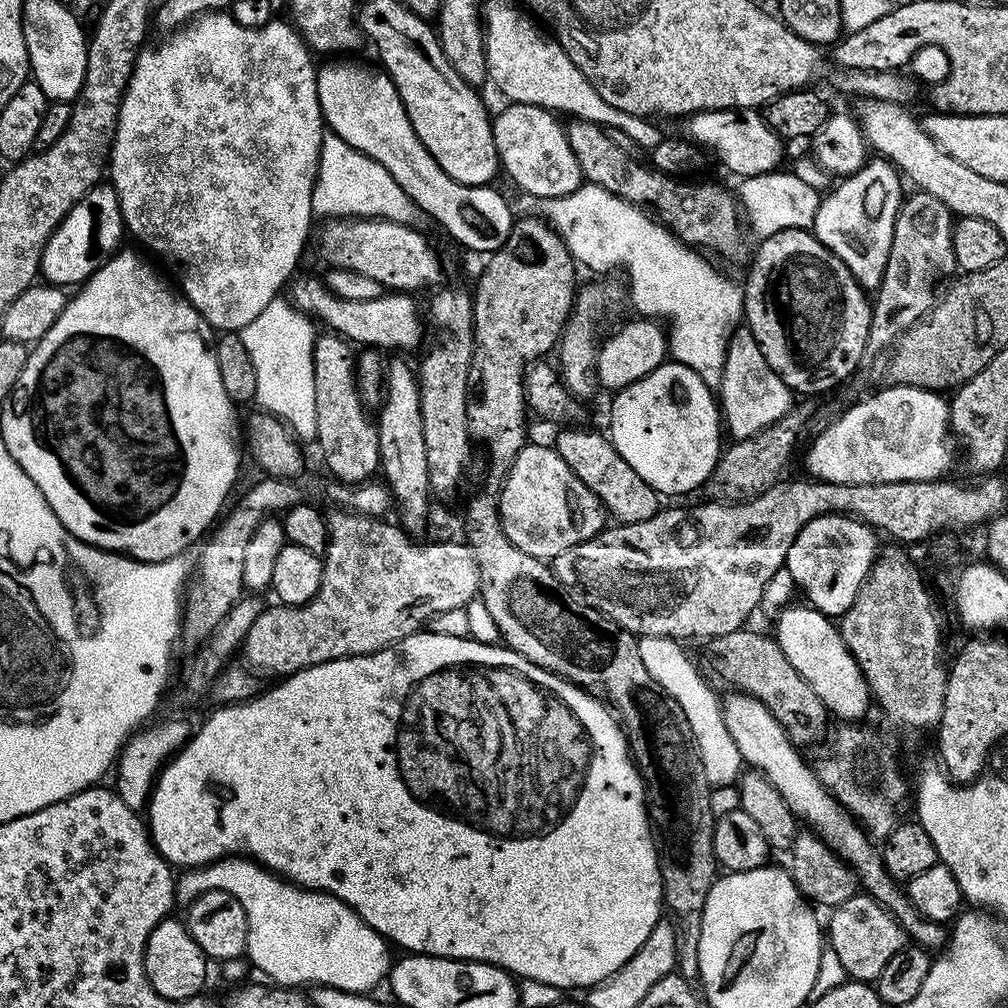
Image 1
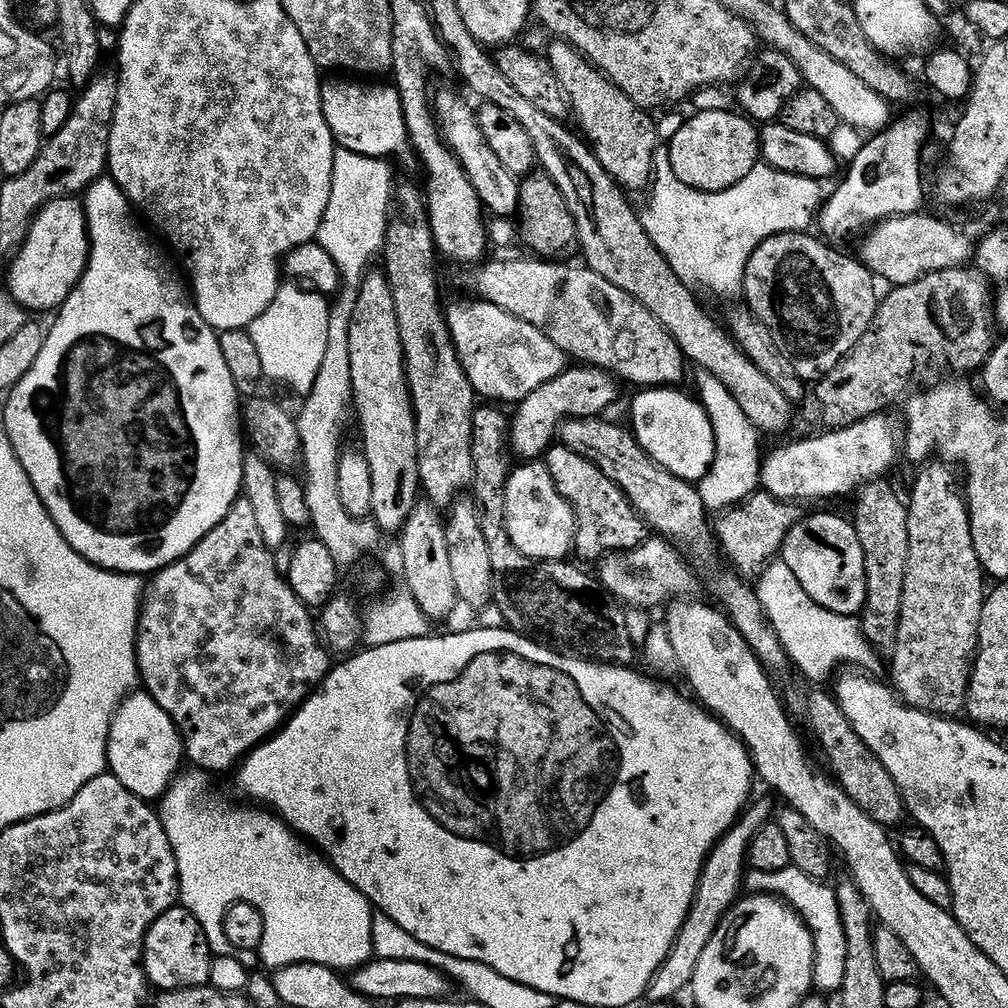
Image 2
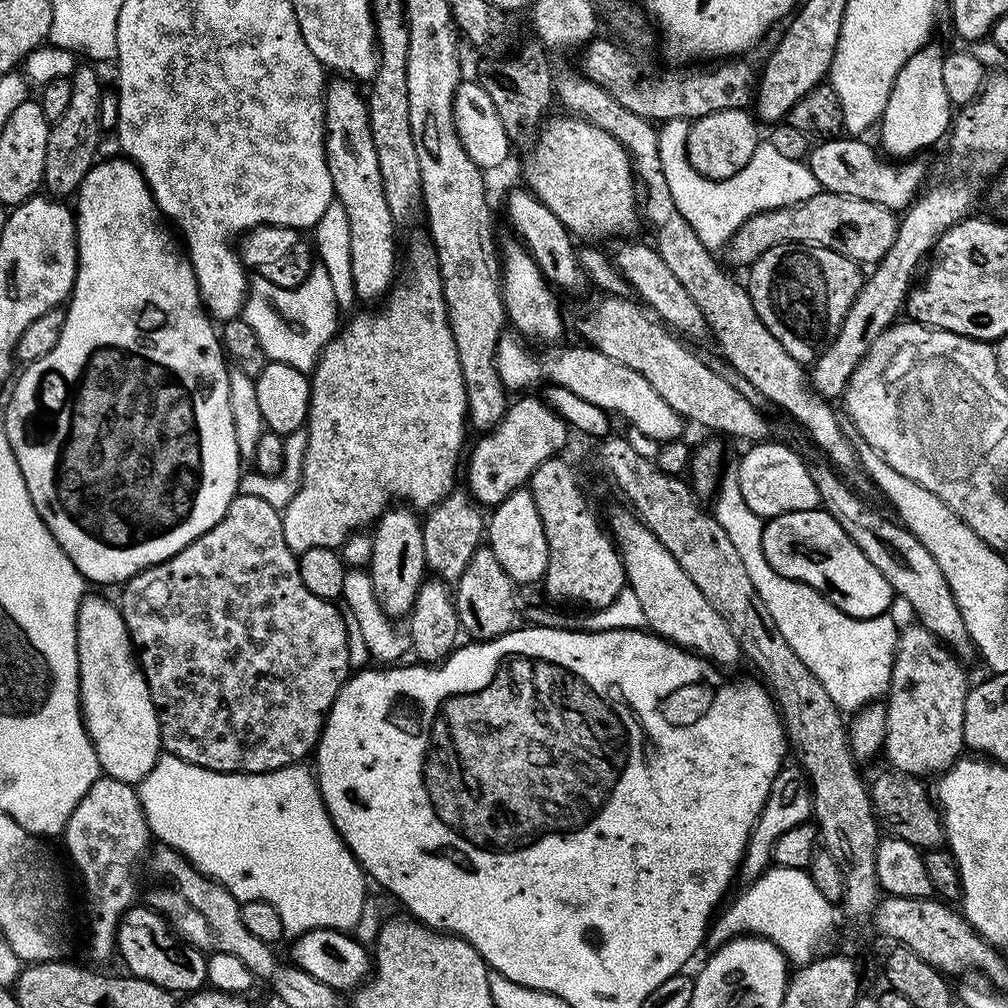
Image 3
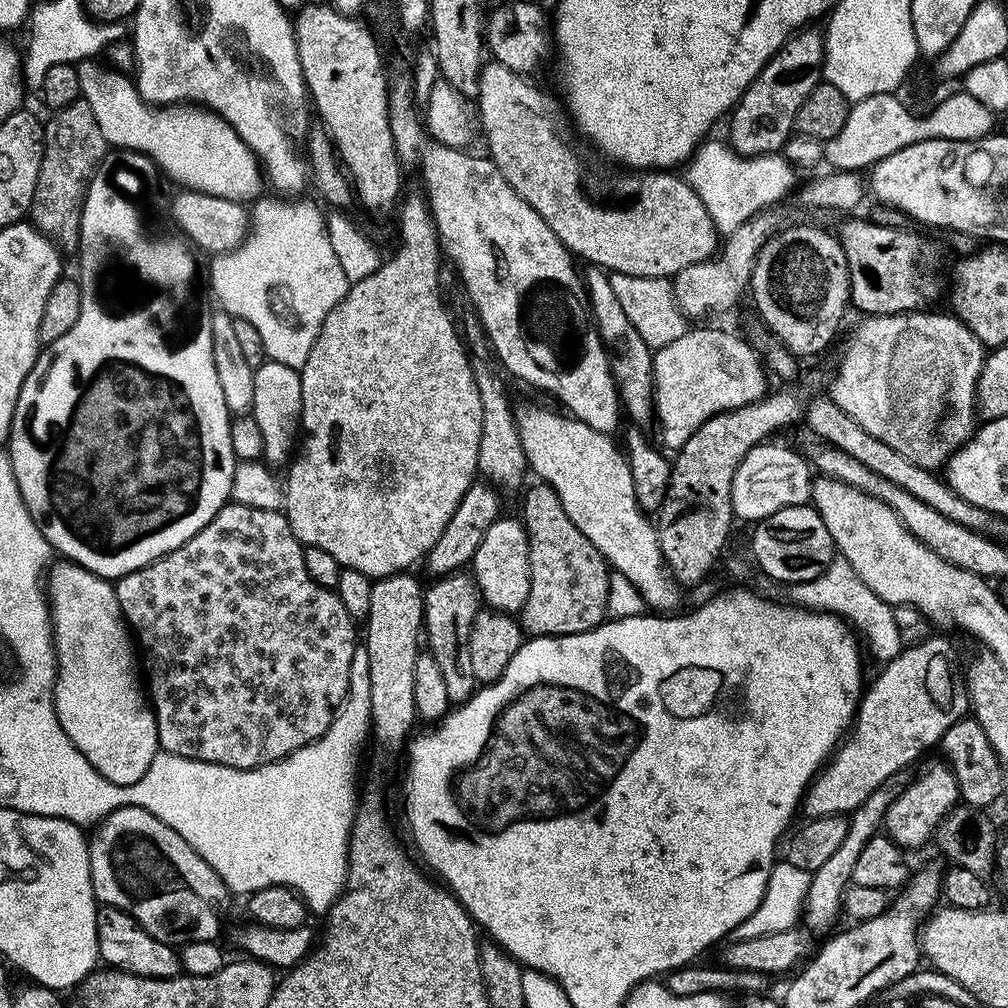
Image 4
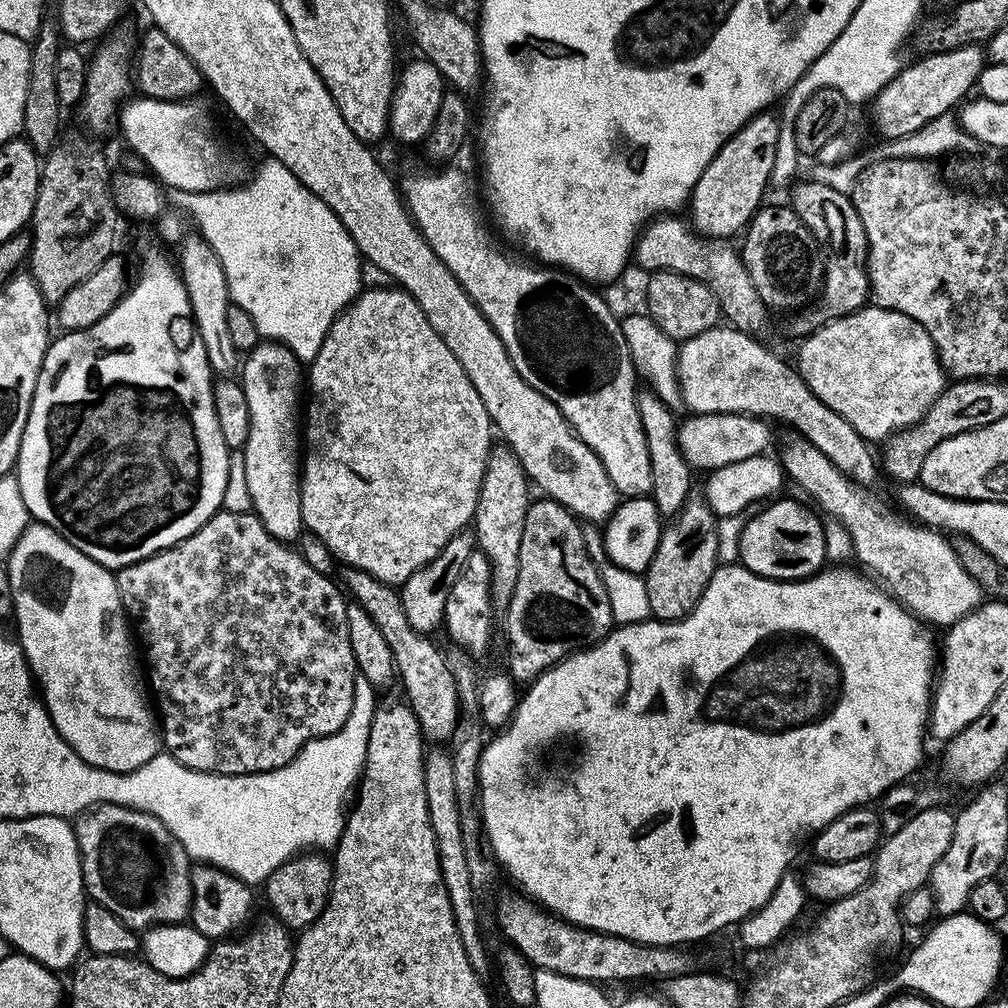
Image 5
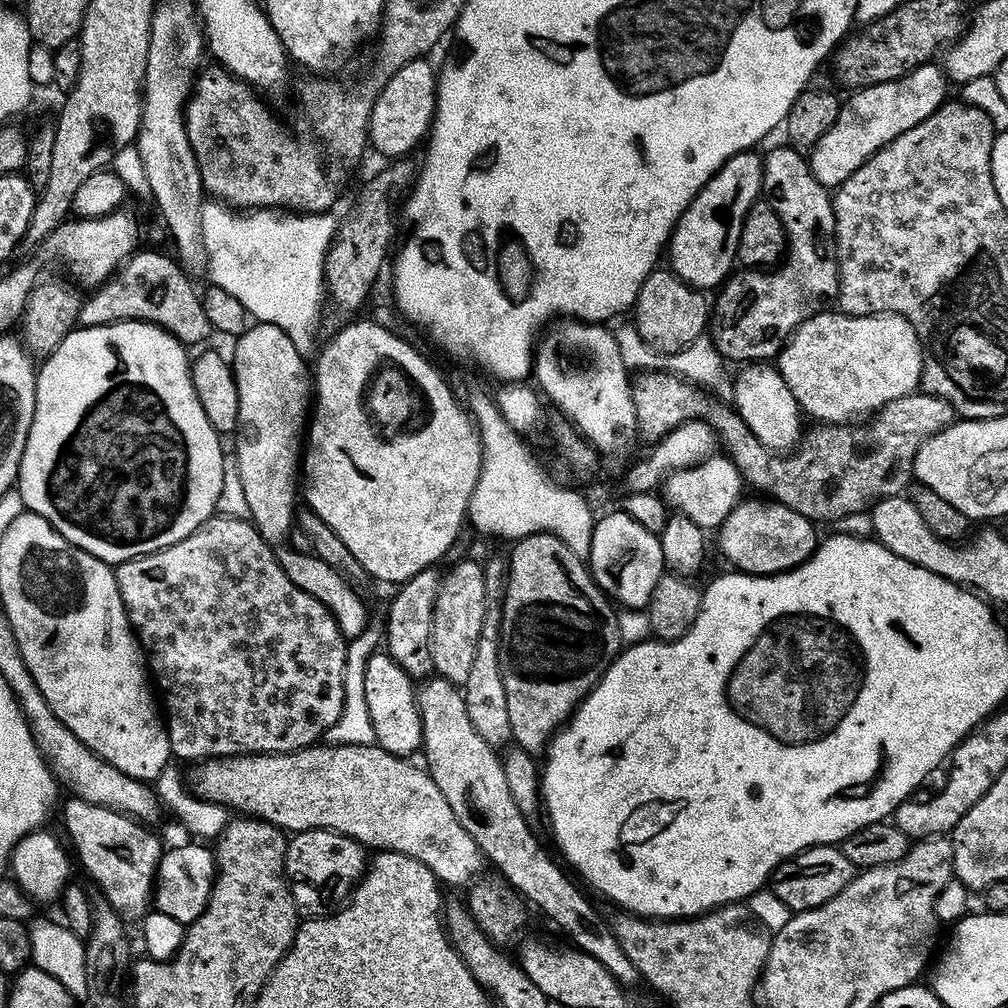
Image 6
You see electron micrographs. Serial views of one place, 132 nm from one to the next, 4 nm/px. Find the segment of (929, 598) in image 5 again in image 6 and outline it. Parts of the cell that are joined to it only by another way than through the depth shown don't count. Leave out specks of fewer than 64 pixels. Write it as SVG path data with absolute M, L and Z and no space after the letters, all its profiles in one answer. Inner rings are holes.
M752 362L740 373L736 372L734 379L734 407L740 413L740 417L750 426L754 438L762 442L772 452L787 454L799 445L802 439L802 427L800 419L802 413L800 404L790 394L790 386L782 378L779 368L768 362Z

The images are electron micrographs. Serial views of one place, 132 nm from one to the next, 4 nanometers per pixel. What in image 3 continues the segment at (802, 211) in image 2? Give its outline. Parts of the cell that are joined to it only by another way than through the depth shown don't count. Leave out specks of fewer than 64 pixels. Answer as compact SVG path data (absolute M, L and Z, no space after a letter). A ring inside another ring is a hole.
M687 119L665 120L659 125L662 170L666 174L666 182L670 182L670 194L674 194L674 206L678 206L682 218L686 218L686 222L690 222L694 234L698 234L698 238L702 238L702 242L708 248L713 250L723 249L734 233L751 216L759 212L769 212L775 208L797 204L806 198L814 198L814 194L821 191L818 178L814 178L814 174L803 159L791 160L782 149L775 148L774 145L766 144L766 142L758 144L757 149L754 150L753 157L746 163L746 166L743 166L732 177L728 177L725 180L711 180L708 177L704 177L688 161L687 136L689 127L690 124Z

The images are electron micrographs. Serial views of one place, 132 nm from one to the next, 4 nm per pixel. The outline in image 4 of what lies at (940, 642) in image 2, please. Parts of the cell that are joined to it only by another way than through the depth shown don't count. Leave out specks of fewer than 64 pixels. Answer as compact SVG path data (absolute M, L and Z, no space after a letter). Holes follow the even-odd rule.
M939 763L930 765L913 784L911 781L905 786L884 815L883 827L899 848L911 850L922 847L928 839L931 841L945 816L957 807L960 787L956 784L956 775L947 763Z

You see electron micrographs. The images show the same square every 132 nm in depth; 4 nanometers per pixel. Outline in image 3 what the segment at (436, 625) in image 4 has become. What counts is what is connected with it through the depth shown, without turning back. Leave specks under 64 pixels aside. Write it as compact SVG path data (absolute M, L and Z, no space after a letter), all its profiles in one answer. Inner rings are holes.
M454 490L442 502L429 509L423 520L423 556L425 567L445 583L454 584L461 578L470 558L480 547L486 522L481 509L465 491Z

